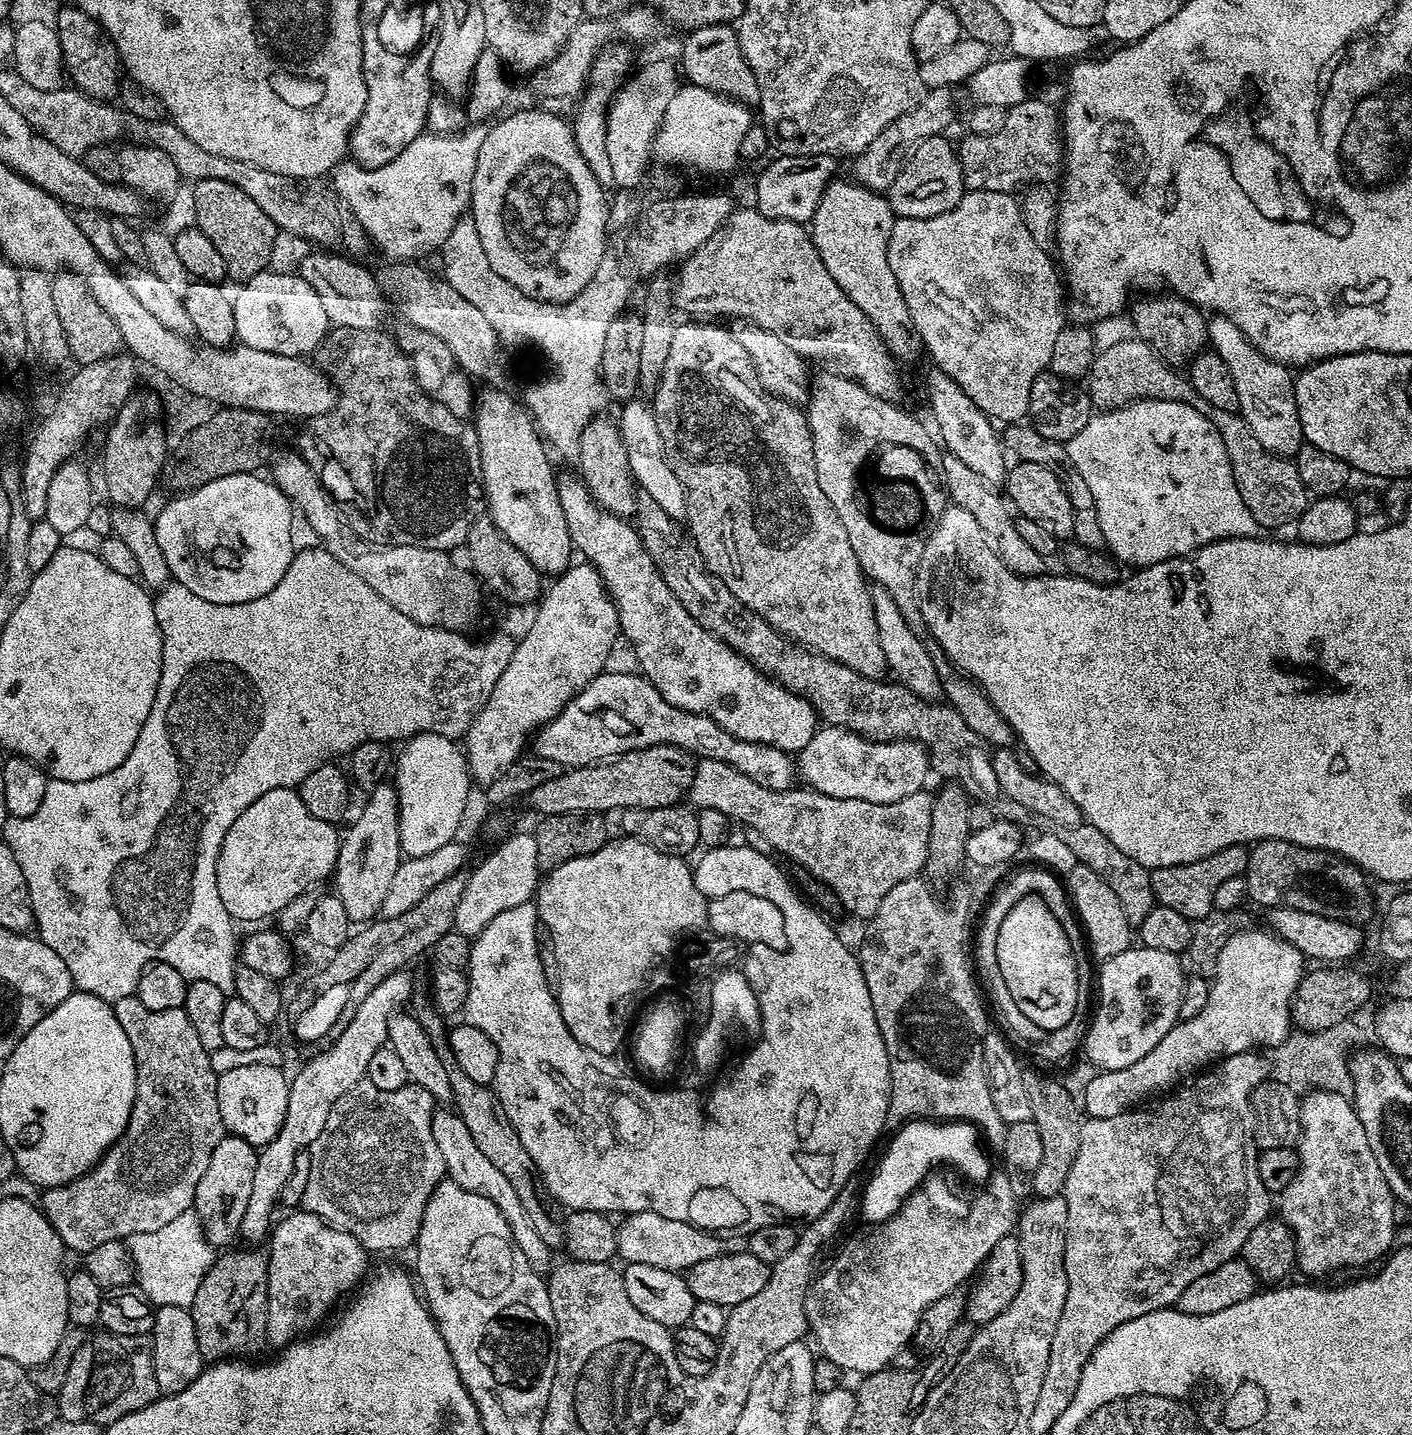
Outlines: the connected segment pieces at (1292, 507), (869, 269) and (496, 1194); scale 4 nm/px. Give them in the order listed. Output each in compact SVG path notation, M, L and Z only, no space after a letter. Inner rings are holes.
M1131 338L1120 340L1109 348L1101 347L1092 364L1092 371L1086 377L1086 391L1093 405L1100 410L1122 408L1125 404L1133 404L1136 400L1169 400L1170 402L1186 402L1198 410L1198 414L1206 414L1210 422L1222 434L1222 442L1226 442L1226 454L1230 458L1230 466L1234 470L1234 482L1238 486L1238 494L1242 494L1242 502L1254 514L1261 529L1280 528L1283 524L1291 525L1300 519L1310 503L1310 493L1305 488L1298 474L1295 463L1291 459L1274 456L1267 452L1250 434L1250 426L1236 412L1218 410L1210 406L1194 390L1194 386L1183 375L1180 376L1173 365L1167 364L1144 340Z
M833 178L826 186L822 194L822 202L818 202L818 210L814 210L814 218L810 222L810 235L814 246L818 250L818 258L830 270L830 278L842 286L842 290L874 322L882 342L890 350L890 354L897 361L912 360L919 352L922 352L922 341L914 331L910 318L910 310L906 306L906 298L902 298L902 290L898 286L898 278L894 278L894 270L890 270L890 258L888 247L890 246L890 234L894 230L898 217L892 213L892 207L888 204L887 195L875 192L869 188L863 188L861 184L851 179Z
M436 1110L432 1113L432 1129L434 1130L434 1142L437 1143L438 1150L442 1150L447 1179L458 1182L458 1186L462 1186L462 1190L472 1190L474 1194L482 1194L482 1198L490 1198L490 1202L494 1202L494 1206L498 1206L498 1210L502 1210L502 1214L510 1226L512 1240L518 1246L518 1250L522 1250L522 1254L526 1254L526 1262L530 1262L530 1266L534 1266L536 1272L547 1273L554 1264L553 1249L548 1248L546 1242L542 1242L538 1230L534 1230L534 1222L530 1222L530 1217L526 1215L526 1209L518 1199L518 1193L514 1190L514 1186L510 1186L509 1180L488 1161L486 1154L482 1154L482 1150L478 1150L470 1130L466 1130L466 1122L462 1122L462 1118L457 1116L455 1111L440 1112L440 1110Z

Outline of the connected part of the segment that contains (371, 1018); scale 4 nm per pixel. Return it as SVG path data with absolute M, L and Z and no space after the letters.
M401 970L371 985L351 1009L347 1017L348 1025L346 1020L343 1027L335 1033L336 1041L325 1052L310 1057L297 1070L296 1077L294 1075L291 1077L288 1085L286 1118L282 1122L282 1130L278 1130L278 1134L274 1134L272 1141L263 1145L256 1154L258 1166L254 1166L250 1199L246 1202L246 1214L242 1214L239 1234L241 1241L244 1240L252 1246L260 1246L269 1239L274 1227L272 1211L280 1204L282 1185L290 1178L298 1154L307 1152L311 1148L318 1134L322 1134L322 1126L326 1126L326 1118L330 1118L330 1110L334 1110L334 1102L338 1102L342 1094L346 1094L353 1086L365 1079L370 1058L374 1058L375 1051L388 1044L390 1018L397 1010L407 1005L404 1003L407 1002L408 995L410 995L409 1000L413 995L412 980L407 976L408 974L407 971Z

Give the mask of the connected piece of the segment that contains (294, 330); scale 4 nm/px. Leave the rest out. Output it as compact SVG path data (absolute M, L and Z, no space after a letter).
M262 271L235 289L236 340L245 348L307 357L315 353L330 331L326 309L299 274L287 276L284 272L272 271Z

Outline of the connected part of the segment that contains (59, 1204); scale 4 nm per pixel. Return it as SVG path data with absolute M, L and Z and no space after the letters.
M134 995L118 998L112 1009L122 1030L126 1030L126 1038L130 1038L130 1050L134 1050L136 1097L126 1130L85 1176L57 1188L43 1189L44 1217L54 1226L69 1253L83 1254L94 1250L94 1246L102 1246L102 1242L127 1241L134 1234L158 1230L174 1222L178 1214L189 1211L198 1182L202 1182L202 1174L210 1166L210 1154L226 1135L218 1110L216 1071L210 1066L209 1052L196 1042L194 1026L190 1026L183 1008L146 1010Z

